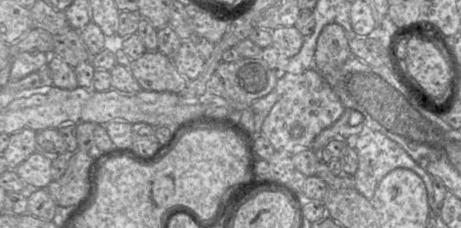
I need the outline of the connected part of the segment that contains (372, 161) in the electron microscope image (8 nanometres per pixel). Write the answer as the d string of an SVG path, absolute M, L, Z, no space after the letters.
M364 131L360 133L353 140L353 147L355 148L358 156L358 169L353 176L354 188L368 200L373 198L375 190L382 178L396 168L409 169L421 178L419 173L415 171L417 170L417 163L407 154L407 152L402 147L400 147L396 142L392 141L379 131Z

